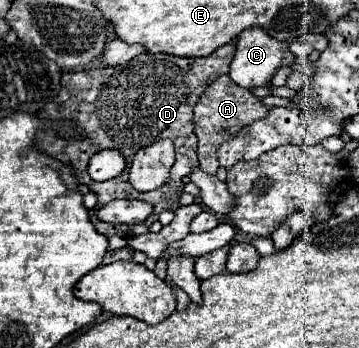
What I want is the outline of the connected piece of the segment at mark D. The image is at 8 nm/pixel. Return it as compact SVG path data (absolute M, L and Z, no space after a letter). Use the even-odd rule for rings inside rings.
M222 45L216 53L208 57L176 57L168 53L142 53L128 61L122 67L96 67L76 73L62 73L60 79L60 93L42 109L42 117L48 119L70 119L80 125L86 133L86 139L64 139L54 135L54 131L44 131L36 137L36 145L56 157L74 165L78 171L78 181L86 183L94 193L98 193L98 204L90 210L92 219L97 209L107 204L112 199L140 199L154 207L154 213L140 225L134 225L132 233L124 235L140 235L148 233L150 225L158 219L164 209L176 209L178 197L182 193L182 177L196 165L196 133L194 133L194 105L206 91L210 81L216 81L222 73L228 73L228 65L234 57L234 45ZM160 139L172 139L176 145L176 163L168 181L148 193L136 191L128 181L128 171L132 165L132 155L126 155L126 169L122 175L110 181L92 181L88 175L88 161L100 149L118 149L118 147L142 147L146 143L156 143ZM194 145L194 147L186 147Z

